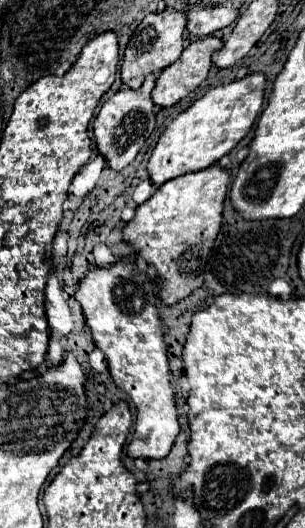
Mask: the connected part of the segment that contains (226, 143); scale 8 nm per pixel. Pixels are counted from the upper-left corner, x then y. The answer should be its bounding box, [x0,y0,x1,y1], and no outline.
[147,72,267,186]

